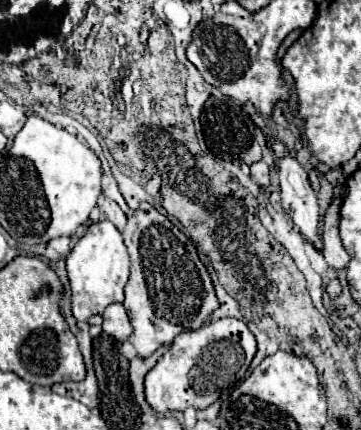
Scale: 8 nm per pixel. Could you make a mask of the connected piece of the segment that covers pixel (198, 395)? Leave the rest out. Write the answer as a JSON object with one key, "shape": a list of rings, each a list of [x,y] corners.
{"shape":[[[218,319],[200,327],[200,331],[186,331],[178,335],[156,367],[146,375],[146,401],[158,413],[184,411],[188,407],[206,409],[224,389],[232,389],[244,379],[256,355],[256,339],[248,325],[240,319]]]}

